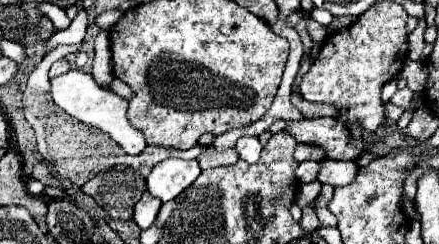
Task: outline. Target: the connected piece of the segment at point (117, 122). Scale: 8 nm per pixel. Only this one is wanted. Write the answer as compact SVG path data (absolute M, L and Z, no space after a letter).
M69 70L67 74L61 74L57 78L51 80L51 94L55 104L71 114L73 118L77 118L79 122L85 122L93 128L99 128L103 132L107 132L127 154L141 154L145 150L145 138L139 130L135 130L129 120L127 120L127 100L117 96L115 92L97 86L97 82L93 80L91 74L81 72L81 70Z

